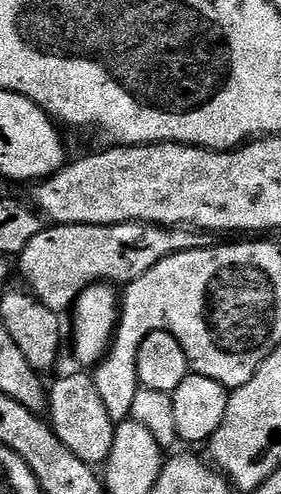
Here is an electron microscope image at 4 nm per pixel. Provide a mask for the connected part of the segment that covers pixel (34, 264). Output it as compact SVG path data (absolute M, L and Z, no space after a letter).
M129 221L119 225L56 225L43 227L40 235L24 247L24 251L17 258L22 268L25 288L33 293L52 312L65 314L78 300L78 296L90 285L99 283L129 283L140 279L144 271L152 271L160 259L168 259L168 255L176 255L180 251L189 249L206 249L211 245L212 237L209 232L195 231L190 227L167 227L164 225L147 225L145 221Z

